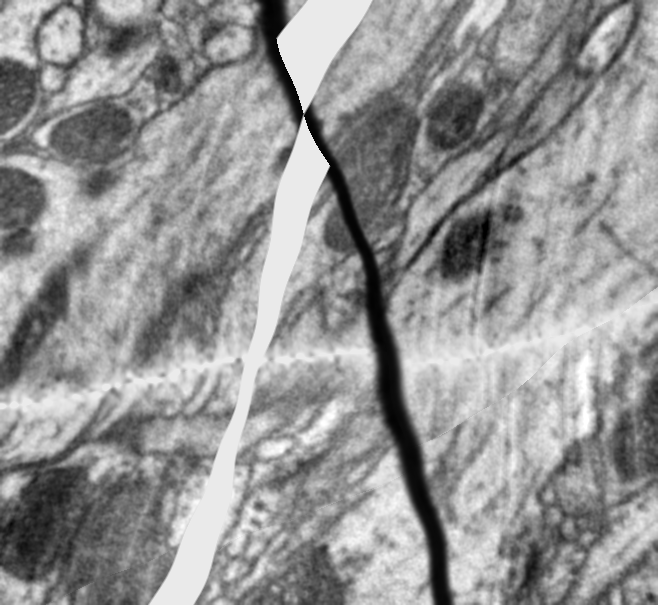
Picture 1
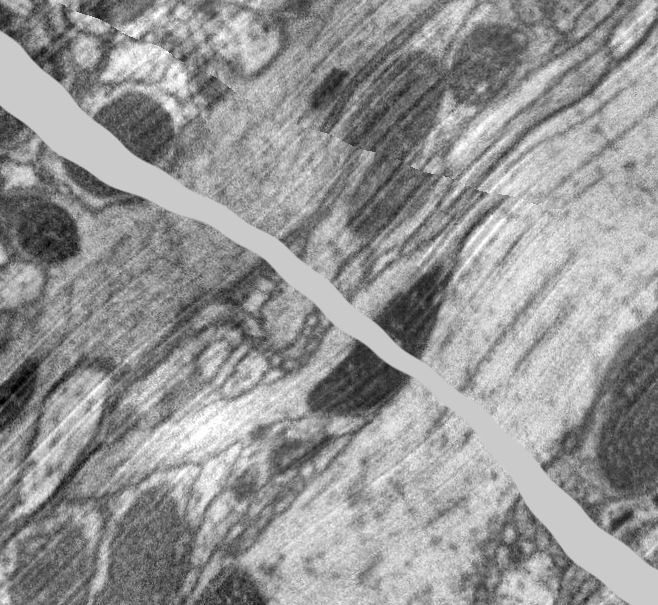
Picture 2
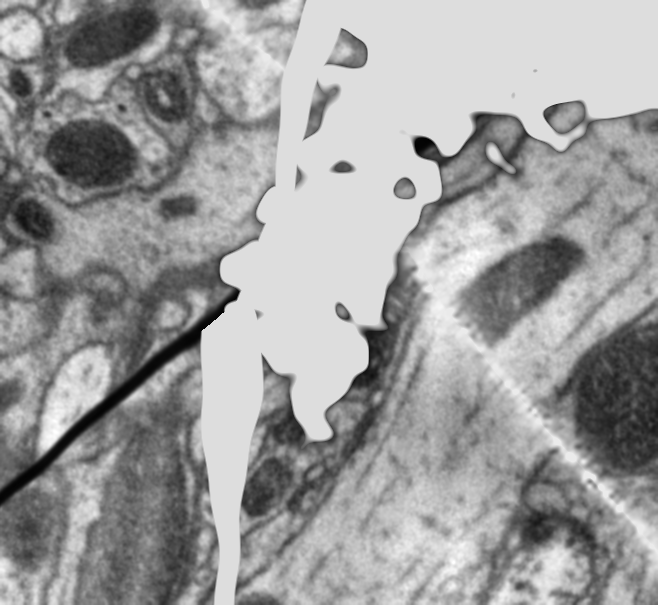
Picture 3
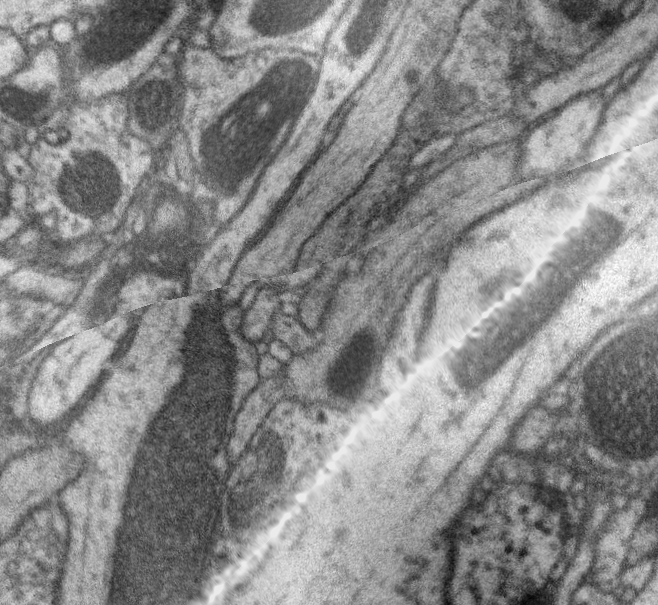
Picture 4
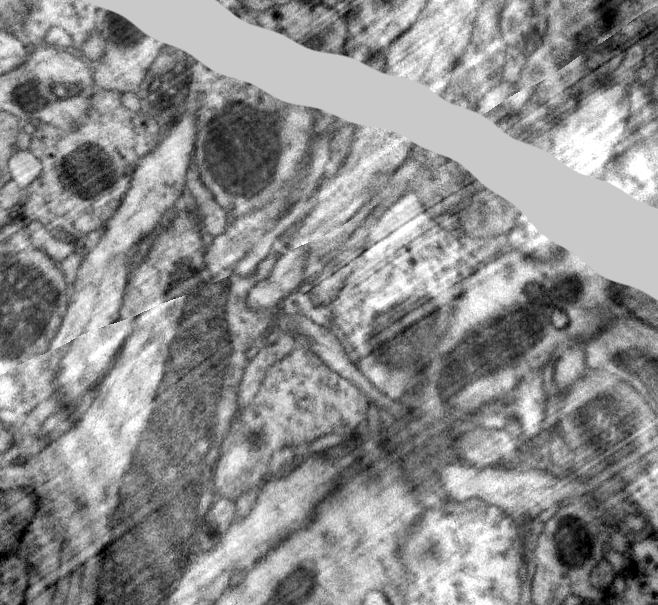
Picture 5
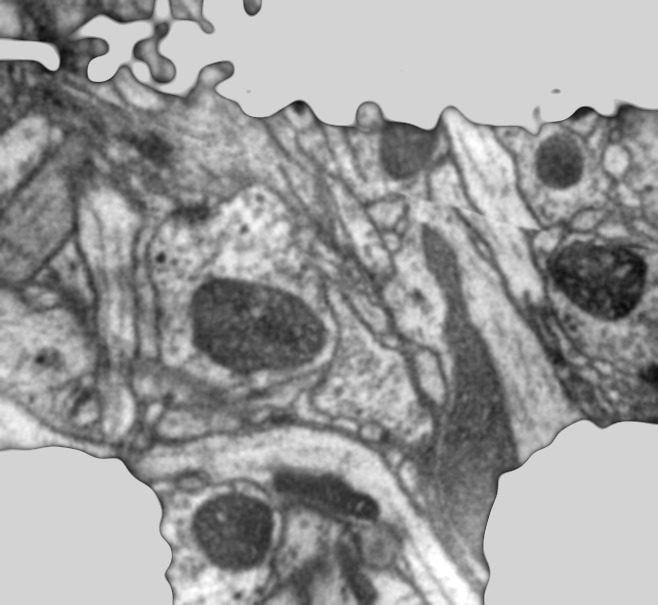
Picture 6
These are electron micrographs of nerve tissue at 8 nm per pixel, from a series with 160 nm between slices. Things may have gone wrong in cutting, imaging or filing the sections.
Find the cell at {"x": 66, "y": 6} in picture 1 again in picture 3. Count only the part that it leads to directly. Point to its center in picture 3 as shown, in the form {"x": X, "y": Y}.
{"x": 20, "y": 36}

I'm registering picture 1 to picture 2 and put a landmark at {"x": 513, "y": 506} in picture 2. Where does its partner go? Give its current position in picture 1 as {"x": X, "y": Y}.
{"x": 533, "y": 478}

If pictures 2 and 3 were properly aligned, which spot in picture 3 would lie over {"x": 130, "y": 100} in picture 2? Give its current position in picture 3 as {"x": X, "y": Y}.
{"x": 78, "y": 122}

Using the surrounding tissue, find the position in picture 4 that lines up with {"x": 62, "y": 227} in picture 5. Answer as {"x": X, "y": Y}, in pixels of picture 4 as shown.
{"x": 67, "y": 240}

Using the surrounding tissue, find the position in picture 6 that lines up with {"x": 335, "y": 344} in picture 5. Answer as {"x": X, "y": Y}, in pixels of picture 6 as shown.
{"x": 334, "y": 342}

